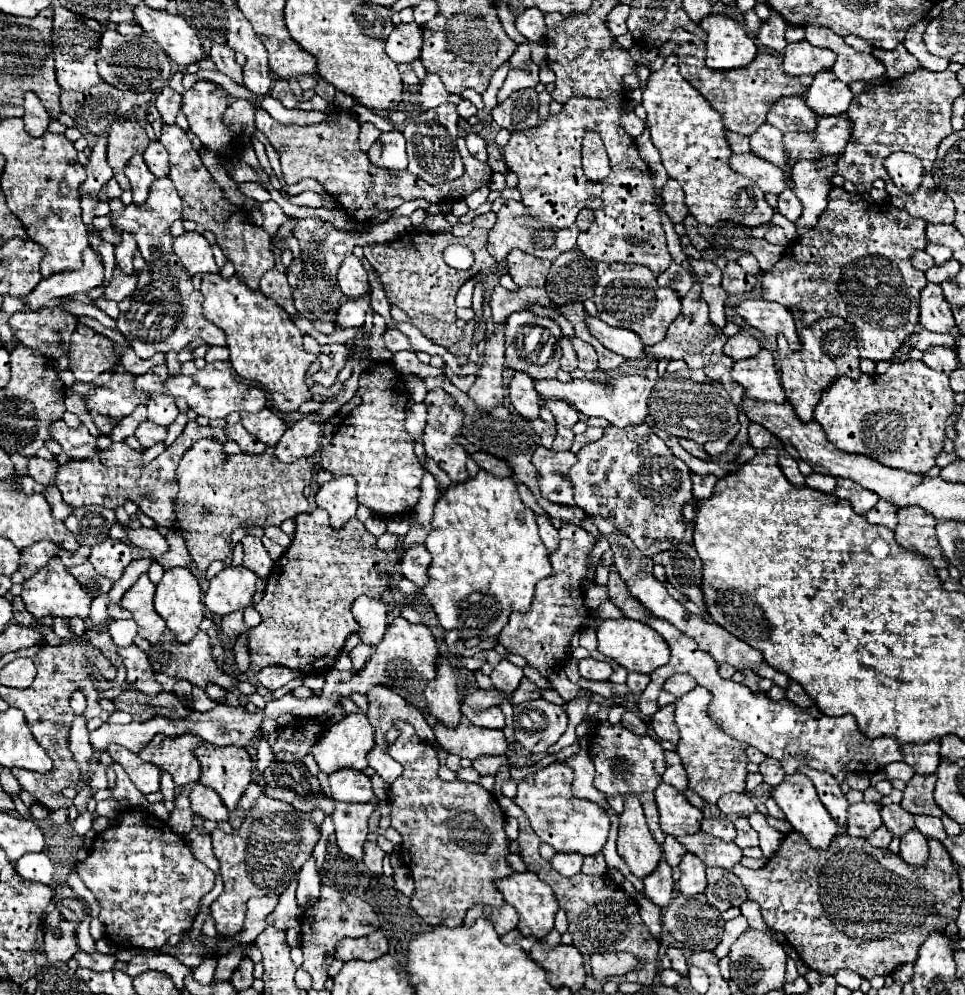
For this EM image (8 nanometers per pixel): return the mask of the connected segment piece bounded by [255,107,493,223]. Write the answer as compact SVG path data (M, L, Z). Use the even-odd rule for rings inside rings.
M259 107L255 113L255 125L277 149L281 157L283 179L287 185L295 185L297 181L307 177L319 181L325 187L325 191L335 199L335 203L347 211L349 219L357 223L369 223L379 213L393 211L401 207L405 201L413 199L427 199L429 203L465 199L475 189L491 181L491 167L471 157L463 137L457 139L457 149L463 157L465 173L455 181L447 181L445 185L429 185L427 181L411 175L409 171L399 171L399 175L395 175L389 169L379 169L377 165L371 165L371 161L367 161L365 151L361 151L359 147L359 121L355 119L355 115L339 109L333 109L331 115L333 119L315 125L275 125L275 119Z

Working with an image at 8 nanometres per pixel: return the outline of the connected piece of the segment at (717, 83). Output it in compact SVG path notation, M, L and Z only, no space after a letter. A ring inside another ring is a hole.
M671 33L671 39L665 41L659 47L659 55L677 55L679 57L679 73L711 103L715 111L721 113L723 125L729 131L741 133L741 135L751 135L759 125L765 123L767 113L771 105L783 97L783 95L795 95L807 91L807 87L799 85L791 75L787 75L779 63L779 57L759 51L755 61L743 69L729 69L729 71L713 71L707 69L705 65L705 45L703 41L697 41L695 35L683 35L679 33L677 37Z

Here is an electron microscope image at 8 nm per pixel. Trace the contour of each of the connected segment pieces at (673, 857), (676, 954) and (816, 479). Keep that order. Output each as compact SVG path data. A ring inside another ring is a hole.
M667 835L665 841L663 841L663 853L665 853L667 863L669 863L671 867L677 867L679 861L681 861L681 857L687 853L687 849L683 849L683 845L681 845L675 837Z
M665 947L665 955L671 959L671 967L673 969L677 969L679 973L683 973L683 975L687 975L687 961L685 961L685 955L683 955L683 951L681 949L677 949L677 947Z
M811 473L807 475L807 487L817 489L817 491L827 491L831 493L835 489L835 479L831 475L819 475L819 473Z

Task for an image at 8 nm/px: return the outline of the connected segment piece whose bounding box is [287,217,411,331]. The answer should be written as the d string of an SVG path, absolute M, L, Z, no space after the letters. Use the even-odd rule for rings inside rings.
M391 217L385 223L373 225L367 235L359 233L347 233L335 229L329 221L323 219L299 219L295 237L301 245L301 259L293 261L293 267L289 269L289 285L293 289L293 301L299 315L307 317L317 331L325 331L325 325L333 325L337 317L337 309L343 301L343 295L339 293L337 285L337 269L343 263L343 257L353 251L355 245L367 245L367 243L389 243L393 239L399 239L401 233L411 229L411 217Z

